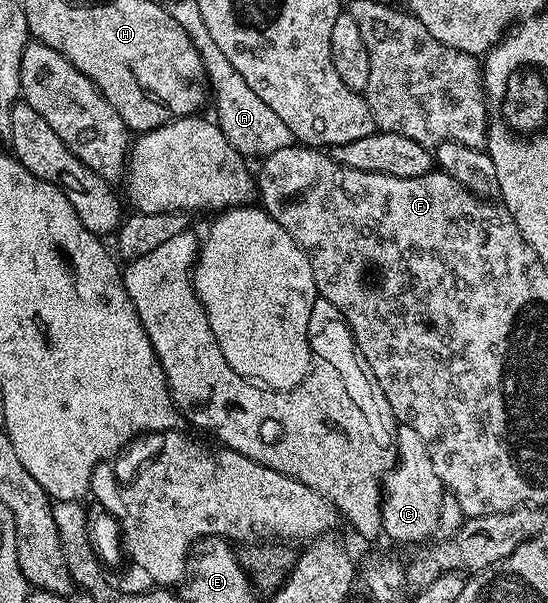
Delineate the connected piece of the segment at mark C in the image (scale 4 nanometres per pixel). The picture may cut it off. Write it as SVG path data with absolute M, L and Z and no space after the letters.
M400 426L395 433L397 458L391 472L385 480L385 494L383 496L383 535L396 539L399 543L419 543L432 534L436 534L439 526L439 514L443 504L445 490L441 477L437 477L437 469L433 469L433 461L427 452L427 443L417 433L417 429Z

